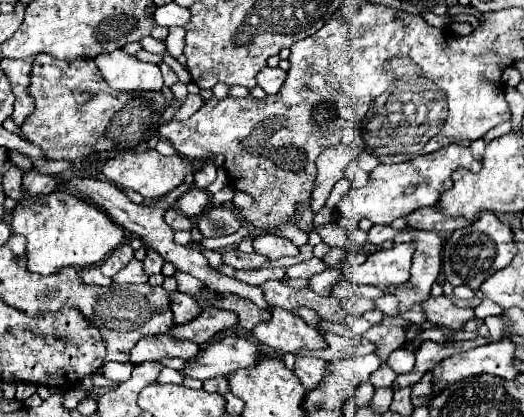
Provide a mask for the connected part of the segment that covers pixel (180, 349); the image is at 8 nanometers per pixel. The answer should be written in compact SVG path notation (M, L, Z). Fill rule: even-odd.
M157 334L157 336L145 336L139 340L139 344L131 350L129 362L131 364L141 364L149 360L159 360L163 356L175 356L181 360L193 360L199 354L201 346L195 342L181 342L181 340L171 340L167 334Z

